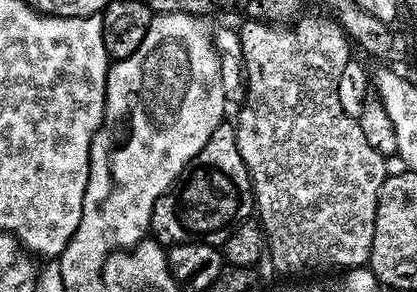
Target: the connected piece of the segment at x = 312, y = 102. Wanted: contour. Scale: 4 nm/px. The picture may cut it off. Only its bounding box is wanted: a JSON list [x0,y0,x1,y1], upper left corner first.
[235,18,387,275]

